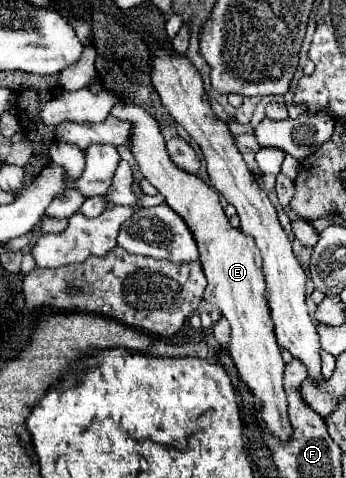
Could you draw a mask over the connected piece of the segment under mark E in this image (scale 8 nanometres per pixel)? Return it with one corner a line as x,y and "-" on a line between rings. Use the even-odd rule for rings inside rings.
121,102
113,107
111,115
121,121
133,123
133,143
129,145
129,149
139,163
139,171
161,195
165,195
167,205
177,215
181,215
181,219
191,229
193,239
197,241
199,261
207,277
203,299
215,305
231,325
229,355
239,371
241,381
255,395
255,411
261,429
269,431
279,441
289,441
293,427
289,423
287,397
283,389
285,363
281,359
281,349
275,339
275,325
271,319
269,303
265,299
267,287
261,271
261,253
253,243
253,237
231,227
213,187
209,187
197,175
189,175
187,171
173,167
165,151
165,141
157,127
157,121
145,109
129,102

